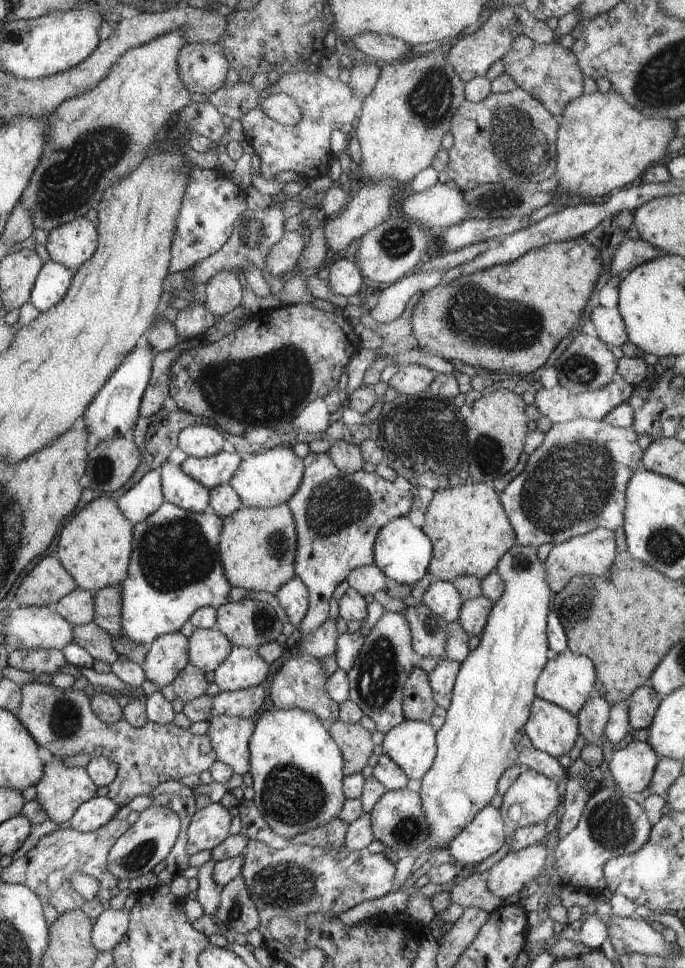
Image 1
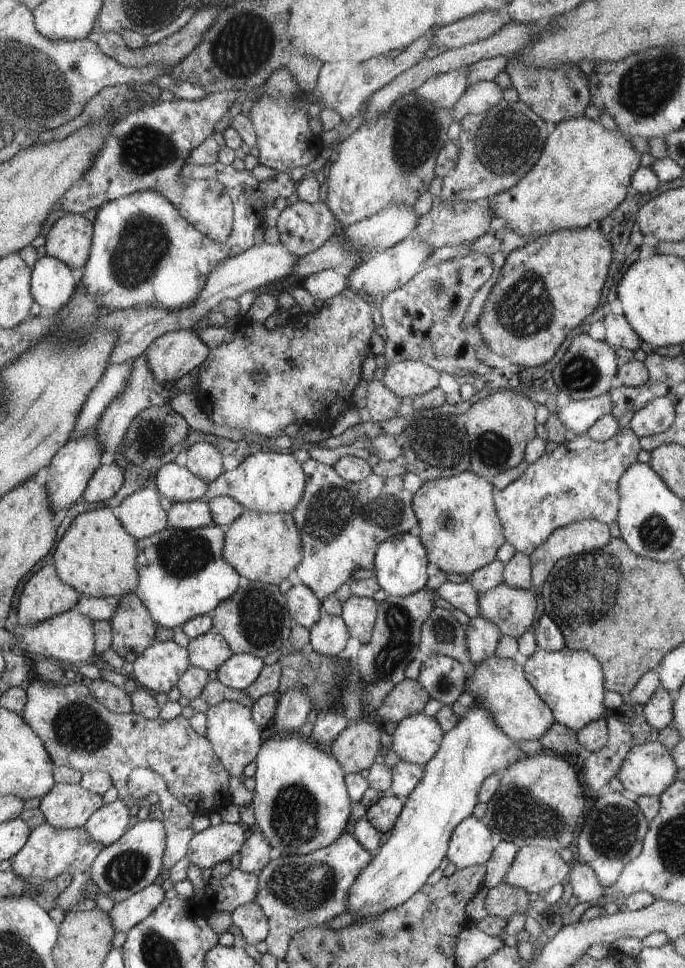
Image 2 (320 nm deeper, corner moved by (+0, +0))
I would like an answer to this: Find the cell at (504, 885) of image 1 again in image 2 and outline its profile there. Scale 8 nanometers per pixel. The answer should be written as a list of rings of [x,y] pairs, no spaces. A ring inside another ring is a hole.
[[[522,847],[510,869],[504,874],[503,882],[516,888],[522,888],[529,894],[538,894],[539,892],[550,891],[556,884],[564,884],[570,870],[571,868],[568,868],[568,864],[562,860],[559,852],[542,847]]]

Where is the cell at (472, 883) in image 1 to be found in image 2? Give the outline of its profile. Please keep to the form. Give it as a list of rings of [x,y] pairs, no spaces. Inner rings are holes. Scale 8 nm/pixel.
[[[501,883],[488,890],[484,898],[489,915],[510,918],[513,914],[524,914],[530,906],[530,896],[526,890]]]

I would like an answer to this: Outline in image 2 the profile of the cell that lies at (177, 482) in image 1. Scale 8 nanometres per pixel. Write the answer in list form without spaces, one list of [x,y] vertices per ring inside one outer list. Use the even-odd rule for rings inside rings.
[[[205,499],[168,504],[167,520],[168,526],[179,530],[195,530],[214,524],[209,502]]]

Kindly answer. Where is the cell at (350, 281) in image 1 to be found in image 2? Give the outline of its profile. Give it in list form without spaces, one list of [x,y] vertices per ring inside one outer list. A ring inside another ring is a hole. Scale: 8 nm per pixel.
[[[328,269],[308,276],[299,285],[318,302],[328,302],[348,289],[348,278],[334,269]]]

